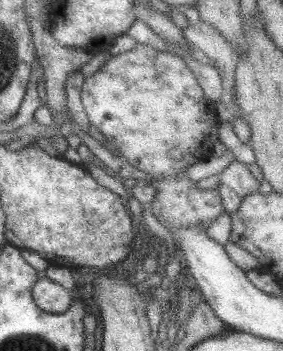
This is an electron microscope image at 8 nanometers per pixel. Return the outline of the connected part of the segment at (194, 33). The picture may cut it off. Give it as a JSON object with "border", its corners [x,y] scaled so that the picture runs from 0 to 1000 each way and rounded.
{"border":[[[703,57],[693,71],[661,71],[640,80],[640,97],[654,114],[675,120],[746,174],[756,174],[774,217],[795,239],[788,245],[816,245],[823,234],[823,211],[830,179],[837,179],[834,151],[823,148],[809,123],[795,120],[788,103],[774,100],[774,88],[760,88],[746,71]]]}

